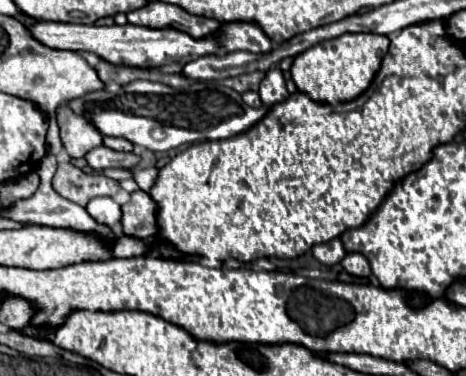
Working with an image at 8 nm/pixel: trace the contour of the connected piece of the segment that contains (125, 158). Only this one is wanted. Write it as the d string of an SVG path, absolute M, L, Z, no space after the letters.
M105 146L95 148L85 158L87 158L89 166L95 168L95 170L99 170L99 168L125 168L125 170L131 170L141 160L141 156L137 152L115 152L115 150L109 150Z

